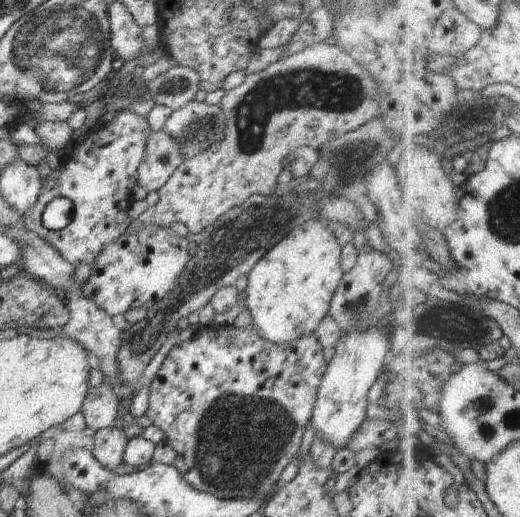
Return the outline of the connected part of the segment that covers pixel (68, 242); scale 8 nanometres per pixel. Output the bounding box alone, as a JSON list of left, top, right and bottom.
[25,109,151,266]

